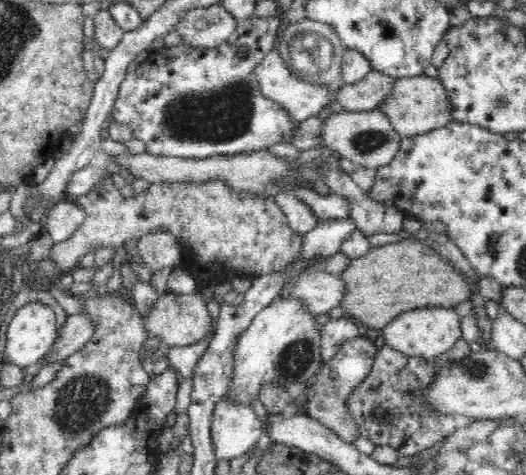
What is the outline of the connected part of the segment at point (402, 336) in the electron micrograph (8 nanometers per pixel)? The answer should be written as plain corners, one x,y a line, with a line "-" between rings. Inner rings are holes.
423,307
413,311
401,312
390,324
383,326
382,338
385,345
397,349
409,356
431,360
446,353
461,338
460,315
453,308

